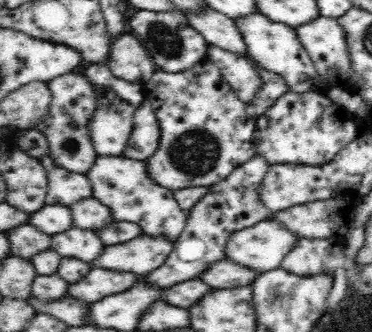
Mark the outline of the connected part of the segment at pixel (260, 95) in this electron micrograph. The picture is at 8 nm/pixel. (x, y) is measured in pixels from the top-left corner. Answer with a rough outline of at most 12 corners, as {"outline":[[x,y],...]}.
{"outline":[[261,71],[261,90],[245,104],[249,117],[259,118],[288,90],[273,72]]}

